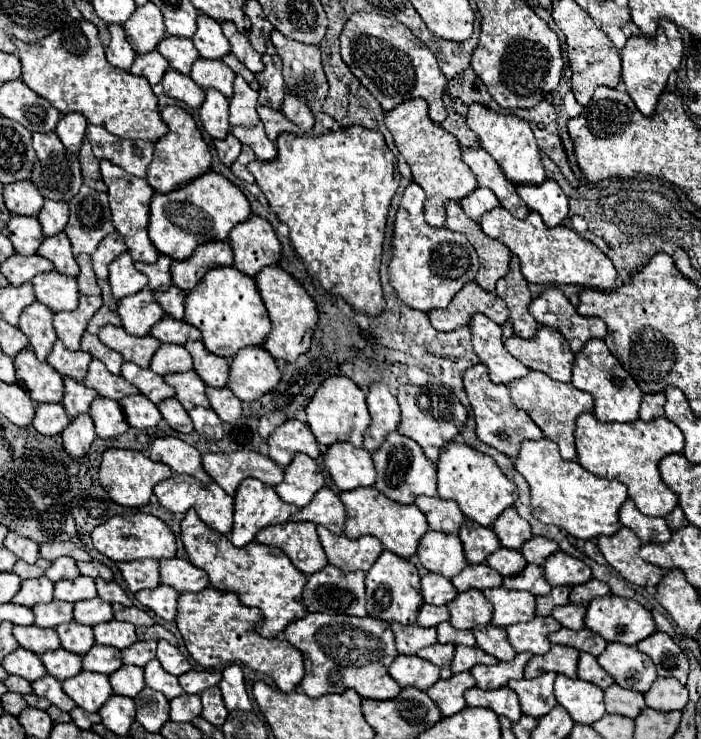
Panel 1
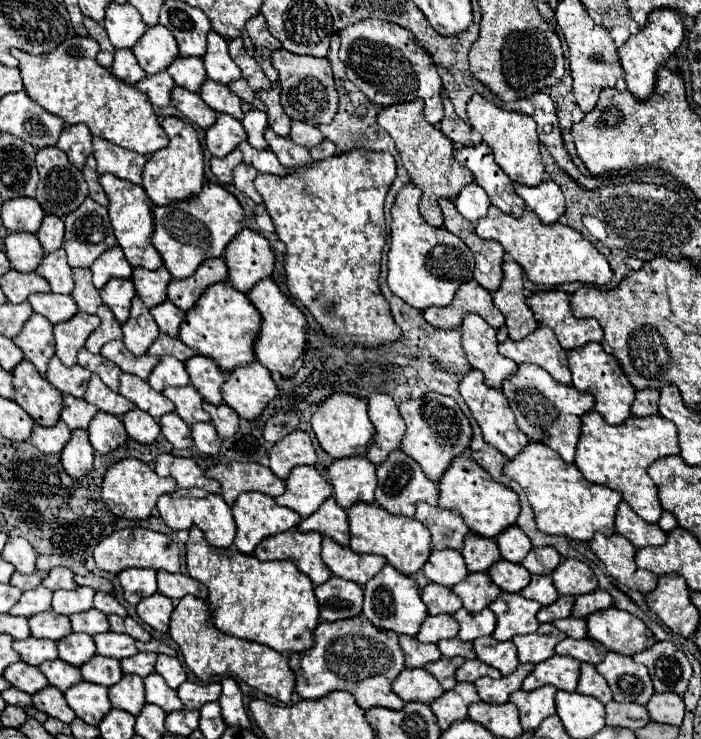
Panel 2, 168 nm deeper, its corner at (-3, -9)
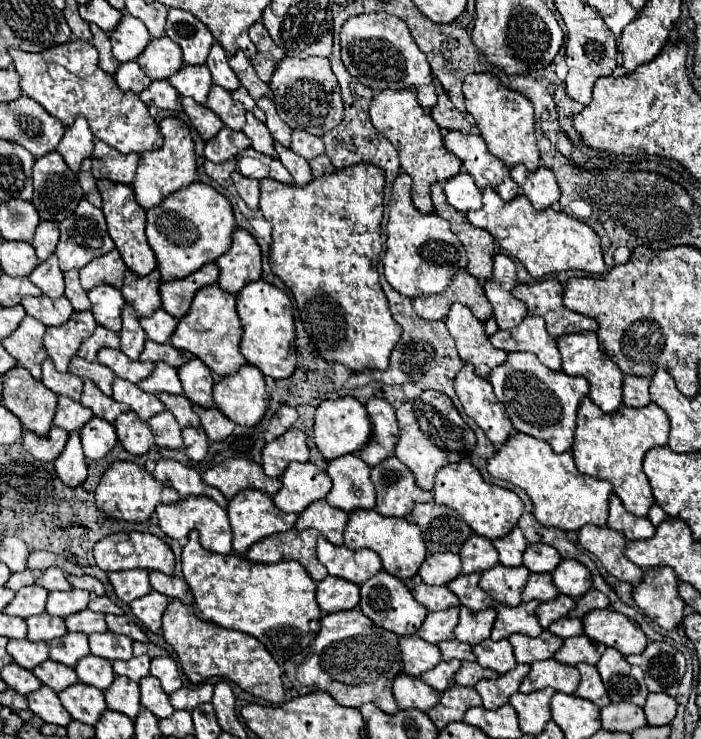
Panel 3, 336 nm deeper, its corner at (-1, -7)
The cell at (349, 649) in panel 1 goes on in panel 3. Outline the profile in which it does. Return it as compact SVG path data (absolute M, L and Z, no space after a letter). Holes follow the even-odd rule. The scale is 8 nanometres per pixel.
M359 608L323 616L319 626L321 630L307 650L283 664L283 672L293 688L299 694L315 690L329 692L343 706L359 708L365 702L373 702L387 714L397 712L399 704L395 702L391 684L395 676L401 674L399 636L375 626Z

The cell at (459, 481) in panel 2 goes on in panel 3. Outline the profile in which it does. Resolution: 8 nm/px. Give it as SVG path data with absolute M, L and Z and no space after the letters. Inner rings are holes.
M465 460L443 466L437 472L433 496L435 496L437 504L445 504L445 506L457 510L459 516L471 526L473 532L477 532L479 536L485 536L489 540L509 534L511 528L517 526L517 520L523 514L523 502L519 500L519 496L515 492L485 482L483 476L479 474L479 470Z

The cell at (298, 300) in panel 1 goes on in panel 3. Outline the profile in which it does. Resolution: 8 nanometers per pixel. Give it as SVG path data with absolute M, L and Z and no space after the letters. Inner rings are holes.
M265 280L249 282L249 286L245 286L241 294L237 294L237 314L243 324L241 354L245 356L245 360L257 366L265 376L271 376L275 380L289 378L297 368L295 318L289 296Z

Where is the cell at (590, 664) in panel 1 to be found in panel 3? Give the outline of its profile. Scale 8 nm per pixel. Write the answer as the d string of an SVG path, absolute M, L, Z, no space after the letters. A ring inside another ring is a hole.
M579 664L577 670L581 672L581 684L579 688L575 690L575 696L579 698L585 698L585 700L591 700L595 702L599 708L607 706L611 700L609 700L609 694L601 682L601 676L597 672L595 666L591 664Z

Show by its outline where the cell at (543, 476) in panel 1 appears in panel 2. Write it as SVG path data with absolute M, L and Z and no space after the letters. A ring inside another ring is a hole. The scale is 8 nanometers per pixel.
M529 442L523 452L503 466L503 474L515 480L527 494L537 528L545 534L561 534L571 540L591 540L595 532L611 536L615 532L613 520L621 502L621 492L583 478L575 464L561 460L557 452L539 442Z

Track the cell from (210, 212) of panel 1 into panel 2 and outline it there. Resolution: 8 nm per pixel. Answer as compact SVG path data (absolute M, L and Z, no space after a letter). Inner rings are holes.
M205 182L201 192L183 202L153 208L153 246L173 278L189 278L207 258L221 258L227 244L243 228L243 208L223 186Z

